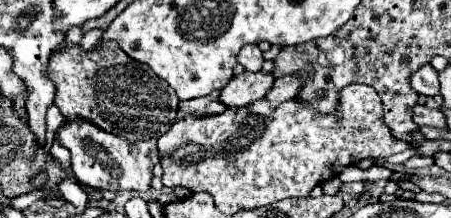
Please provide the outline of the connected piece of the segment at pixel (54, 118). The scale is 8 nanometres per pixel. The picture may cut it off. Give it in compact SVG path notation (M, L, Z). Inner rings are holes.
M53 103L46 113L46 123L47 123L47 133L46 133L46 142L44 145L44 149L51 149L51 145L54 141L55 131L59 128L59 126L65 121L65 118L59 111L57 105Z

